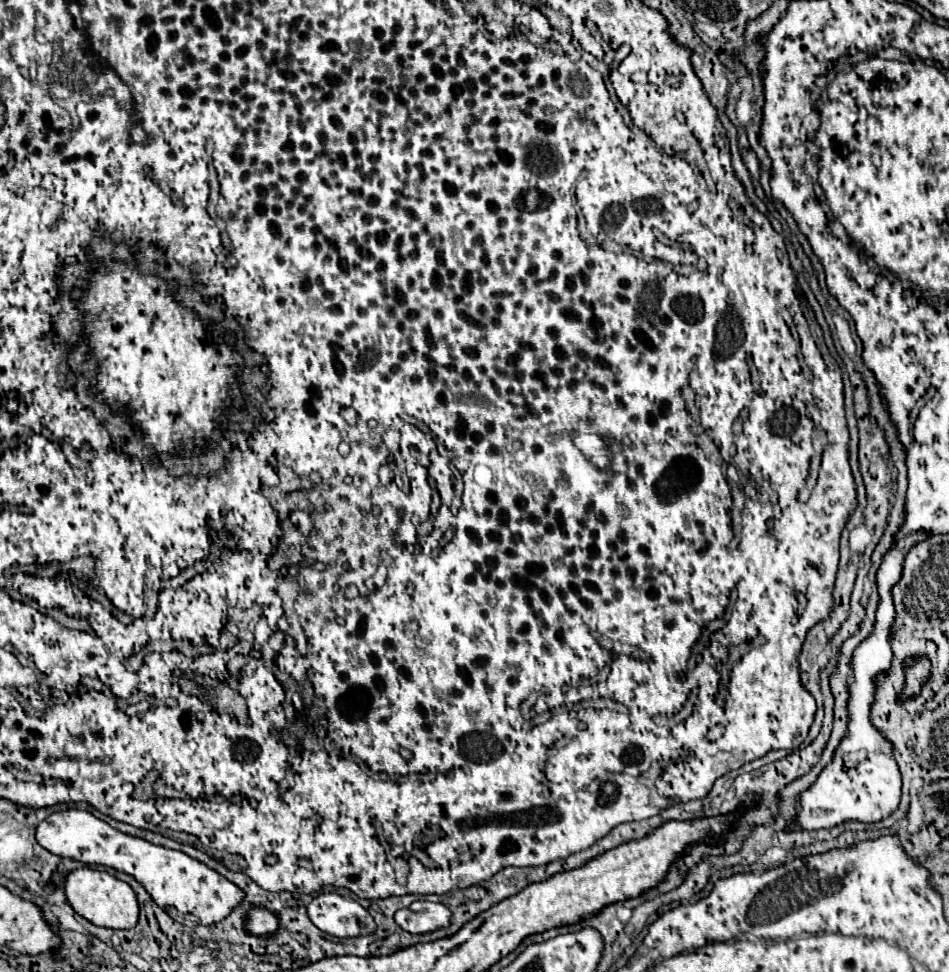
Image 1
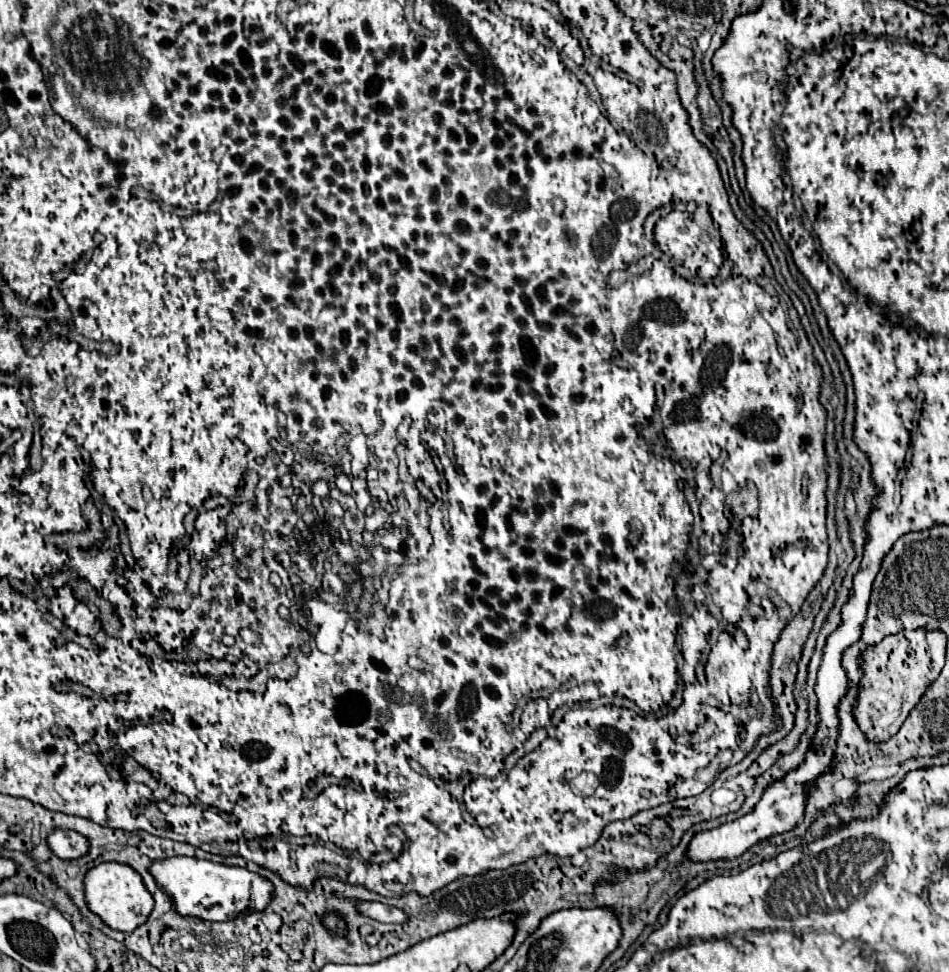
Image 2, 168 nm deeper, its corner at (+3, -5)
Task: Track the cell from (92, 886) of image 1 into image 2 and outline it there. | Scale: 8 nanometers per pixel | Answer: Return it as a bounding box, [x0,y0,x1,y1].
[85,863,153,933]

